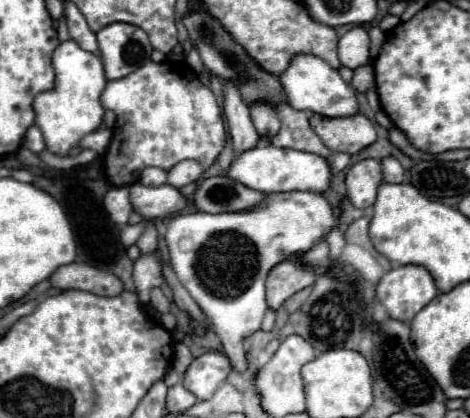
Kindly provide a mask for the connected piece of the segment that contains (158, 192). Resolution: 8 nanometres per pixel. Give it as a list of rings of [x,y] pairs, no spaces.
[[[134,183],[130,185],[130,191],[132,205],[144,219],[170,217],[180,213],[188,205],[188,199],[182,195],[182,191],[172,185],[144,187],[142,183]]]

